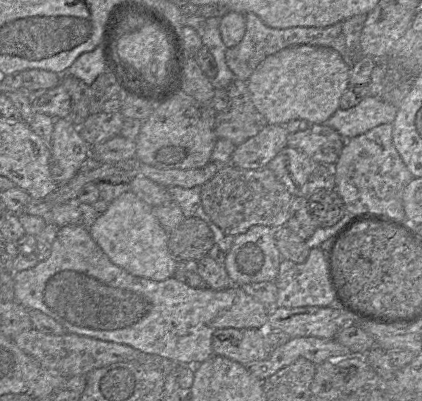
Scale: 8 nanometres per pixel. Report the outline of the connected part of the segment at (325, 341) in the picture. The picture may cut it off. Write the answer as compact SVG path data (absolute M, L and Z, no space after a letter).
M296 337L273 348L269 357L247 366L248 371L263 381L294 361L304 358L319 365L328 359L339 359L354 355L351 351L332 338Z

